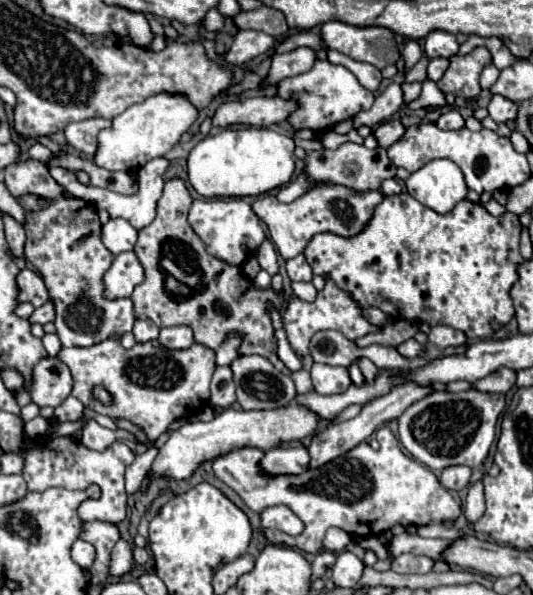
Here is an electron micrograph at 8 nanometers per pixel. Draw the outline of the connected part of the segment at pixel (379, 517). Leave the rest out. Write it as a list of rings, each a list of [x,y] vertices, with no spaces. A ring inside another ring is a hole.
[[[379,428],[377,440],[379,450],[373,450],[367,442],[361,442],[333,462],[307,470],[299,476],[265,476],[259,468],[263,452],[249,446],[217,456],[213,460],[213,472],[255,512],[275,504],[289,506],[303,520],[305,530],[293,537],[278,529],[265,529],[264,534],[272,544],[299,548],[311,554],[323,550],[321,542],[331,526],[339,526],[351,536],[377,536],[379,532],[389,530],[393,524],[427,526],[439,524],[441,520],[455,520],[461,514],[459,504],[439,484],[437,476],[421,462],[401,452],[399,442],[389,428]]]

